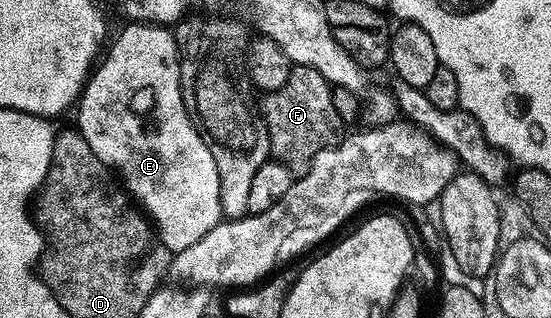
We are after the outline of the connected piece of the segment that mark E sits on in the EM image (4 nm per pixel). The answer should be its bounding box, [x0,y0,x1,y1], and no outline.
[76,23,222,255]

